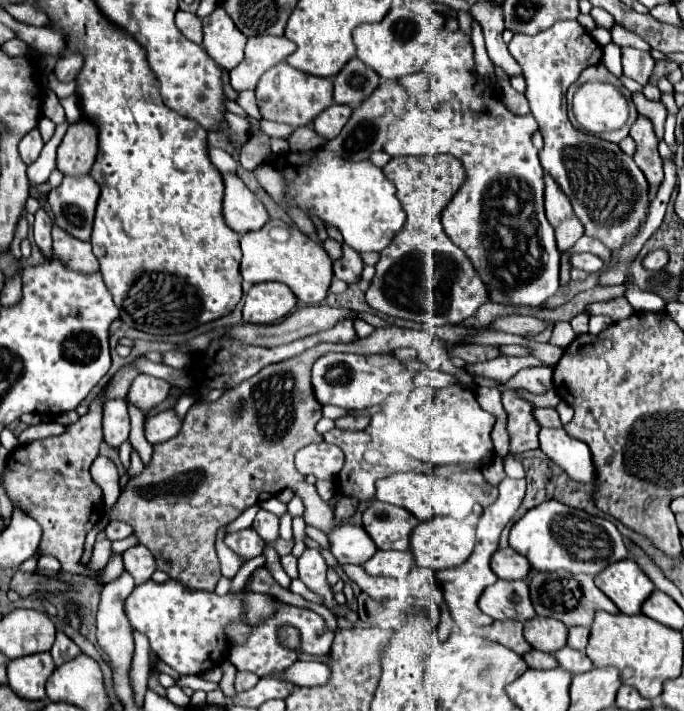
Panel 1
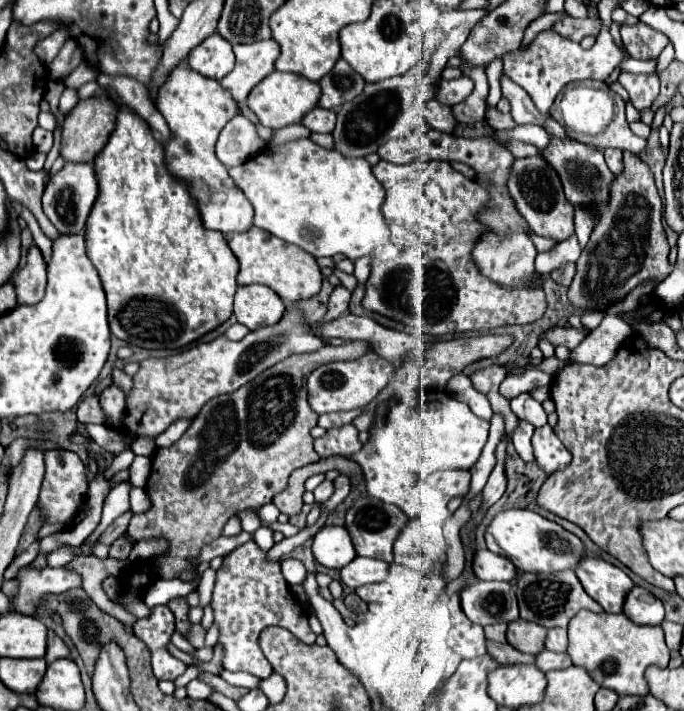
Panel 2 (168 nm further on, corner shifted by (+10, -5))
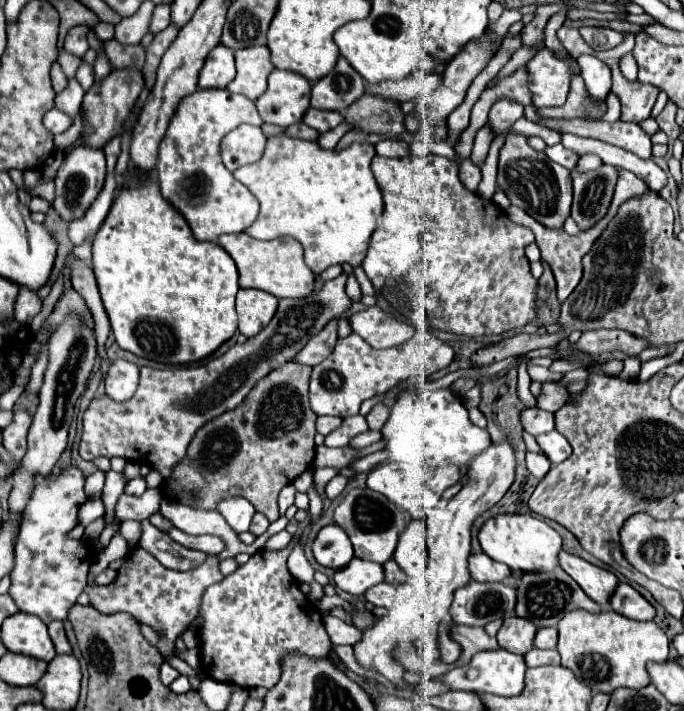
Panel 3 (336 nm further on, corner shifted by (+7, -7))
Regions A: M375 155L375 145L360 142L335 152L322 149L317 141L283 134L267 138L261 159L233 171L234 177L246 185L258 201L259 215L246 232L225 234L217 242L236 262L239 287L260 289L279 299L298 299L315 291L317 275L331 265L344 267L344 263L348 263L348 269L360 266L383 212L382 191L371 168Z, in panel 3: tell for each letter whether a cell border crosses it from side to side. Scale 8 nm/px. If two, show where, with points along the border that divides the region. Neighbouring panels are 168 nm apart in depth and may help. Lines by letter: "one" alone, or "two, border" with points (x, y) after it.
A: two, border (244, 232), (264, 240), (277, 237), (297, 240), (303, 249), (304, 262), (317, 274)

